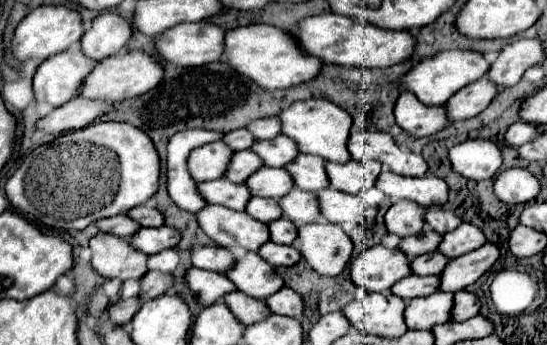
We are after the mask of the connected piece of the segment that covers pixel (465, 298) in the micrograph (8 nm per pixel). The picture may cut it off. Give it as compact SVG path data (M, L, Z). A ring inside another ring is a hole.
M457 291L453 297L453 309L451 309L451 321L467 321L479 313L479 299L473 293Z

